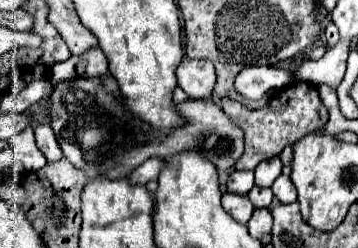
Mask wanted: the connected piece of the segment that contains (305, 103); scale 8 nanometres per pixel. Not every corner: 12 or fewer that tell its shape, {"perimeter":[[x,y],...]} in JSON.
{"perimeter":[[296,81],[264,109],[232,99],[222,109],[244,129],[236,169],[256,169],[304,135],[328,111],[312,83]]}

